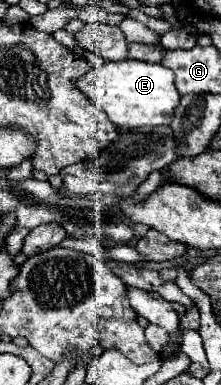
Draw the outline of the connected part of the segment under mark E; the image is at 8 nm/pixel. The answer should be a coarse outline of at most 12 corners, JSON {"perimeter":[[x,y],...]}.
{"perimeter":[[104,62],[76,80],[118,128],[168,126],[174,72]]}

